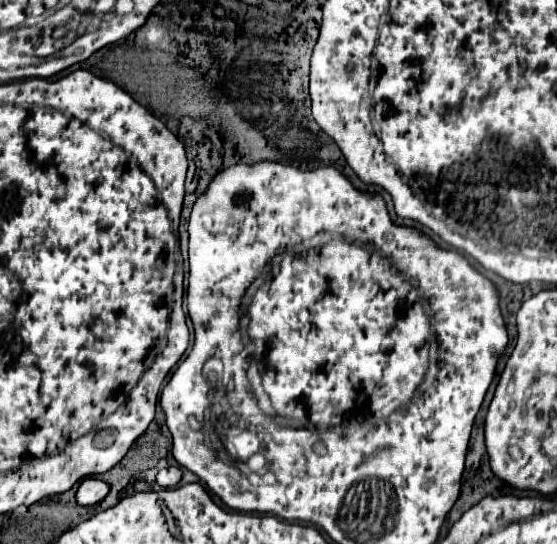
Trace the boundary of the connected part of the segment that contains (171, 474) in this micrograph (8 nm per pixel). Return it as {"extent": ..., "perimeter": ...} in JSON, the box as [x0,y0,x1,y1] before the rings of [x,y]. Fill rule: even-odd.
{"extent":[157,467,181,487],"perimeter":[[[165,467],[157,473],[157,483],[161,487],[175,487],[181,481],[181,469],[179,467]]]}

